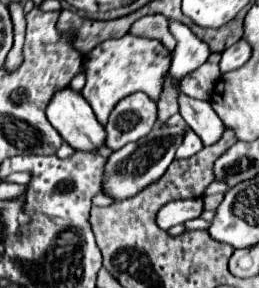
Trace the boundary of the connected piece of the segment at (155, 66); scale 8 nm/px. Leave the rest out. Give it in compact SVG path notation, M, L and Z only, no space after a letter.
M130 33L120 39L108 39L84 57L84 65L88 65L88 73L86 73L86 87L82 91L84 93L82 97L90 103L96 119L104 125L114 105L130 93L144 91L154 101L158 101L162 93L162 77L170 67L168 63L170 63L170 51L164 49L160 41L136 37Z

